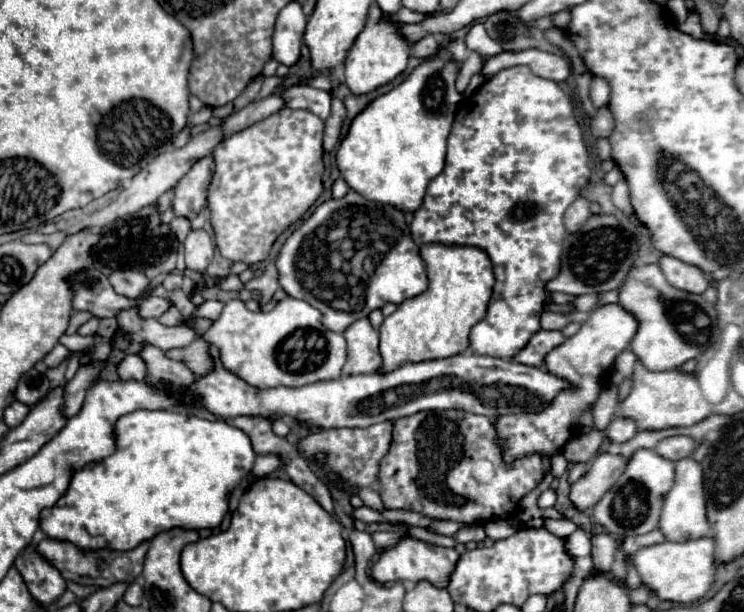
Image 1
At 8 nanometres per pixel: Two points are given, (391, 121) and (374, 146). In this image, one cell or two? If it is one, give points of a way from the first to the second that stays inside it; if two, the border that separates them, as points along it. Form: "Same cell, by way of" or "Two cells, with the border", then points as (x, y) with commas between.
Same cell, by way of (376, 147)

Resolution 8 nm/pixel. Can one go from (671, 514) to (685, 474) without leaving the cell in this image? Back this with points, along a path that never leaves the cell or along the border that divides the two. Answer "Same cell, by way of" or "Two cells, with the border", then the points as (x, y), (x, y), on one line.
Same cell, by way of (680, 494)

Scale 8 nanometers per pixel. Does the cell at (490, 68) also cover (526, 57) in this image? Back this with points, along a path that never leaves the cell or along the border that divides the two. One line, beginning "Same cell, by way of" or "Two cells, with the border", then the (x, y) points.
Same cell, by way of (508, 58)

